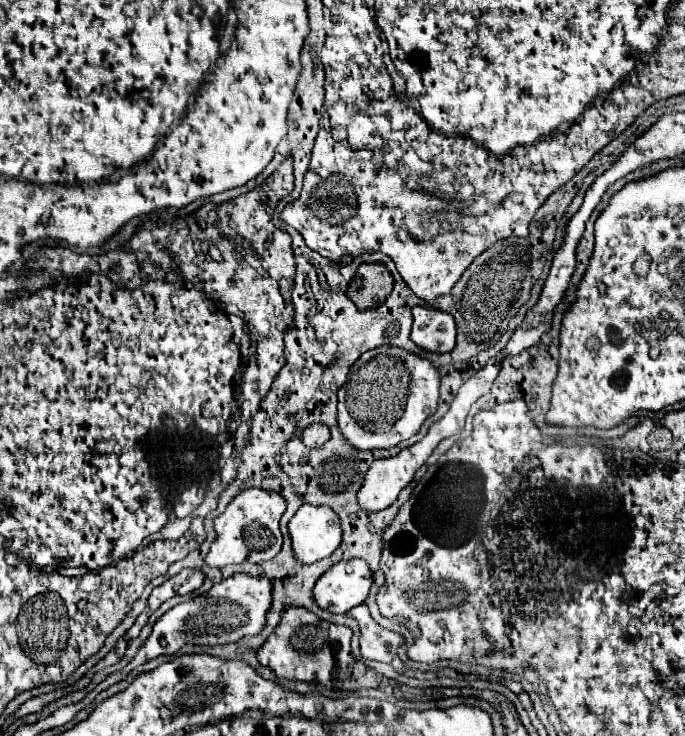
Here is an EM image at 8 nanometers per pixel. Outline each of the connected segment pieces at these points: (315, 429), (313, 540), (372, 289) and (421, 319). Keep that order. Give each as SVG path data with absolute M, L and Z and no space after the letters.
M312 423L302 433L302 443L306 447L320 447L330 439L330 429L324 423Z
M304 503L290 519L288 529L294 555L302 563L316 563L330 557L342 543L340 519L326 505Z
M364 263L358 267L346 295L358 309L370 309L382 303L390 295L392 287L394 277L382 263Z
M414 307L412 341L426 351L448 353L456 345L456 323L446 311L434 307Z

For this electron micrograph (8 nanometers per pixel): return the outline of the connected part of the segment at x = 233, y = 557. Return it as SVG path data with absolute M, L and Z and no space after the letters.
M248 489L242 491L234 501L226 507L226 511L216 517L214 527L216 527L216 541L212 543L206 563L210 567L224 567L232 563L244 563L250 553L254 553L254 561L262 563L278 555L282 547L282 533L280 533L280 517L286 511L286 501L282 499L280 493L266 491L266 489Z

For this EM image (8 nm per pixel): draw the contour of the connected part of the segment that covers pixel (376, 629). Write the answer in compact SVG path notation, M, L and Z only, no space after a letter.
M362 603L360 607L354 607L348 615L352 615L360 623L360 631L362 631L360 651L366 659L384 661L384 663L392 663L392 661L400 659L398 649L400 649L400 645L404 645L404 637L394 633L394 631L380 627L370 617L366 603Z

